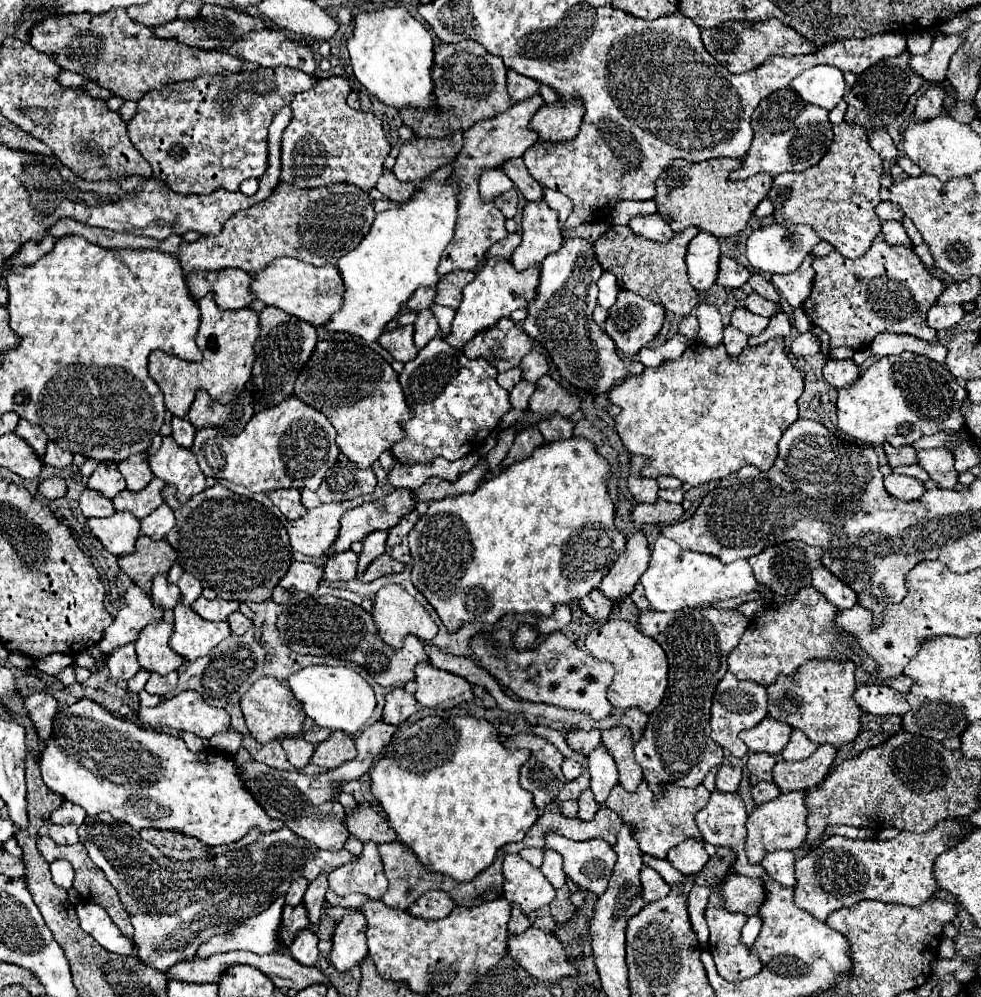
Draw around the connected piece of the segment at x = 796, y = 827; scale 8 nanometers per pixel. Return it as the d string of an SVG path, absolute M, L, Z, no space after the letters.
M790 791L790 793L780 793L778 799L774 801L768 801L764 805L758 805L752 815L748 817L746 821L746 829L748 829L748 835L746 835L746 855L748 855L748 861L758 865L762 863L762 859L772 853L772 851L780 851L780 849L798 849L802 843L804 843L804 837L806 837L806 815L808 815L808 809L804 805L804 797L806 797L806 791Z

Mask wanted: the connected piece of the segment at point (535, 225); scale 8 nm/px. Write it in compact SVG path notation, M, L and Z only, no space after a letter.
M528 201L522 211L522 243L512 255L518 271L542 263L548 253L558 251L562 245L562 231L558 225L558 211L548 207L546 201Z

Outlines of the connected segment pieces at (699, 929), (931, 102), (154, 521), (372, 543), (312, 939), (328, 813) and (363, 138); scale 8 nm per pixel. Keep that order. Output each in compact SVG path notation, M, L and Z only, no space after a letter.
M694 885L692 891L690 891L690 895L688 895L690 921L692 921L692 927L694 927L694 931L696 931L702 947L706 947L706 943L708 943L708 927L706 927L706 921L704 921L704 907L706 907L706 901L708 901L710 891L712 889Z
M930 83L924 95L920 95L918 105L916 105L916 119L932 119L942 111L942 101L946 97L946 91L942 91L940 83Z
M164 503L156 511L152 511L148 517L144 517L140 523L142 523L142 529L140 529L142 535L150 537L152 541L158 541L166 537L166 533L174 527L174 513Z
M374 531L364 539L364 549L360 553L360 563L358 563L358 577L364 573L364 569L382 553L386 553L386 539L388 531Z
M302 929L296 933L290 945L290 955L302 965L314 965L318 961L318 937L312 929Z
M390 723L370 725L362 735L358 735L354 739L358 757L344 763L338 769L332 769L332 771L326 771L320 775L304 775L298 771L278 771L264 763L250 761L250 763L242 765L242 777L246 781L246 787L256 795L258 803L264 807L264 811L270 817L284 821L290 831L294 831L296 835L314 843L318 849L340 851L340 849L344 849L346 841L350 839L350 833L346 829L346 809L338 801L340 785L344 781L360 779L372 767L372 759L382 753L382 749L392 741L392 737L398 729L400 727L390 725Z
M332 76L321 79L312 89L294 97L290 103L292 119L282 135L282 181L290 181L302 189L332 183L352 183L362 191L370 191L374 187L378 175L382 175L382 163L390 153L390 143L386 139L382 121L376 115L348 107L346 97L350 91L352 87L347 79Z

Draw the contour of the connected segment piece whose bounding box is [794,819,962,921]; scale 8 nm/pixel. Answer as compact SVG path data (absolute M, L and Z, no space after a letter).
M946 819L938 823L930 833L908 833L902 831L896 839L890 841L876 841L876 839L846 839L846 837L828 837L822 841L816 849L812 849L808 855L796 861L796 879L798 885L794 887L794 903L800 909L806 909L810 915L814 915L818 921L826 921L826 917L842 907L850 907L864 899L876 899L884 903L904 903L910 907L916 907L930 899L934 895L936 879L932 875L932 867L938 855L942 855L948 849L946 837L958 835L962 831L962 825L956 819Z

